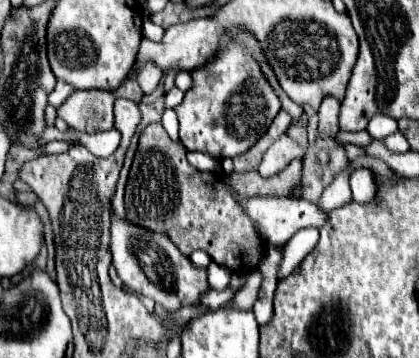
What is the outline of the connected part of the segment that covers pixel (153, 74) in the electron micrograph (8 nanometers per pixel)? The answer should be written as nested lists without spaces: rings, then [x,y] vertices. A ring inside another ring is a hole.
[[[146,62],[138,70],[138,82],[140,82],[140,88],[144,90],[144,94],[152,94],[154,88],[158,86],[160,78],[162,78],[162,70],[154,62]]]

